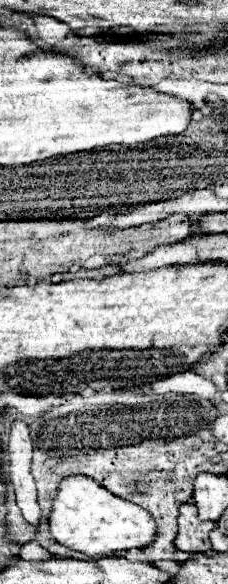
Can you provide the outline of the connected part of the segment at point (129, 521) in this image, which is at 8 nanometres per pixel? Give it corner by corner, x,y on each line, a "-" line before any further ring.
69,476
61,482
61,488
57,490
57,496
53,500
49,526
51,536
59,544
85,552
93,558
111,556
115,552
131,548
145,548
153,544
157,534
157,524
147,510
111,494
87,476

